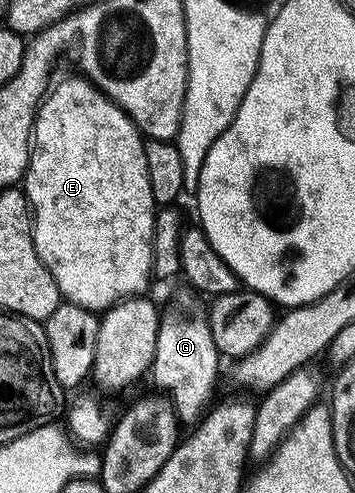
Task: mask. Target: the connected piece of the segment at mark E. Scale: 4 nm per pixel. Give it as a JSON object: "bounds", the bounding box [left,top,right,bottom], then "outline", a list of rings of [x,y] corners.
{"bounds":[21,75,157,311],"outline":[[[82,75],[74,76],[65,78],[59,86],[56,84],[39,104],[31,158],[21,185],[31,204],[31,234],[37,255],[41,255],[41,263],[49,267],[49,275],[57,279],[60,298],[86,309],[102,311],[126,297],[148,292],[147,284],[153,281],[151,244],[157,206],[153,187],[149,187],[143,134],[132,123],[131,116],[96,89],[95,84]]]}

